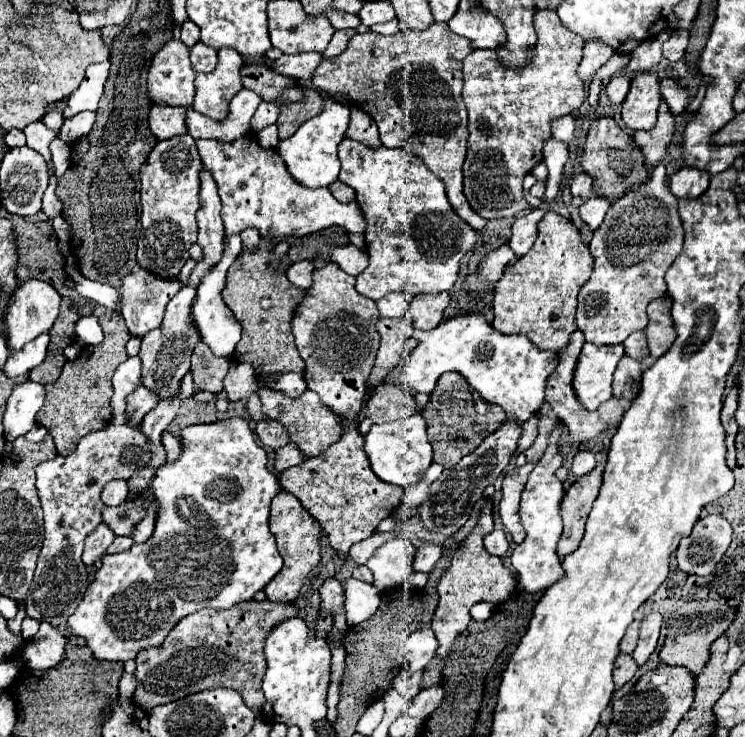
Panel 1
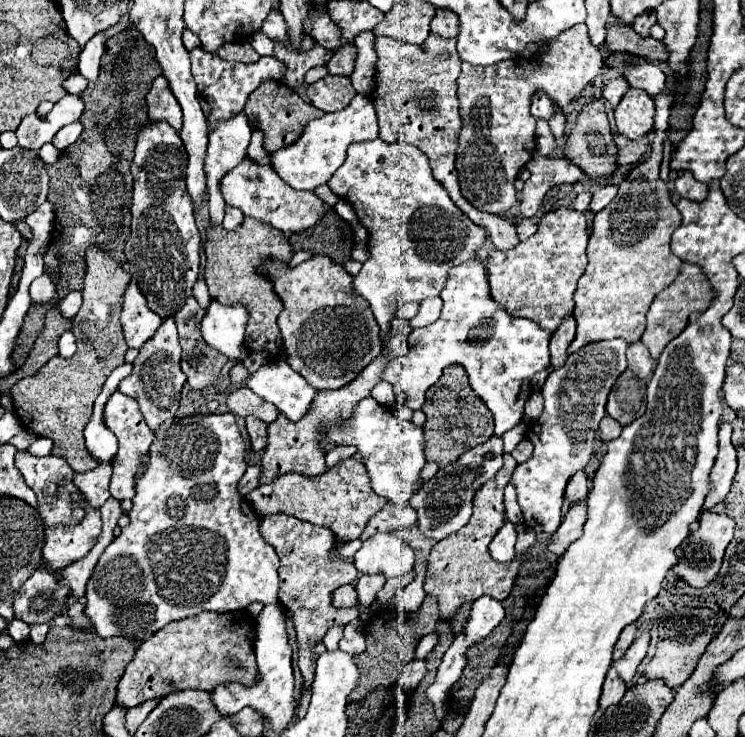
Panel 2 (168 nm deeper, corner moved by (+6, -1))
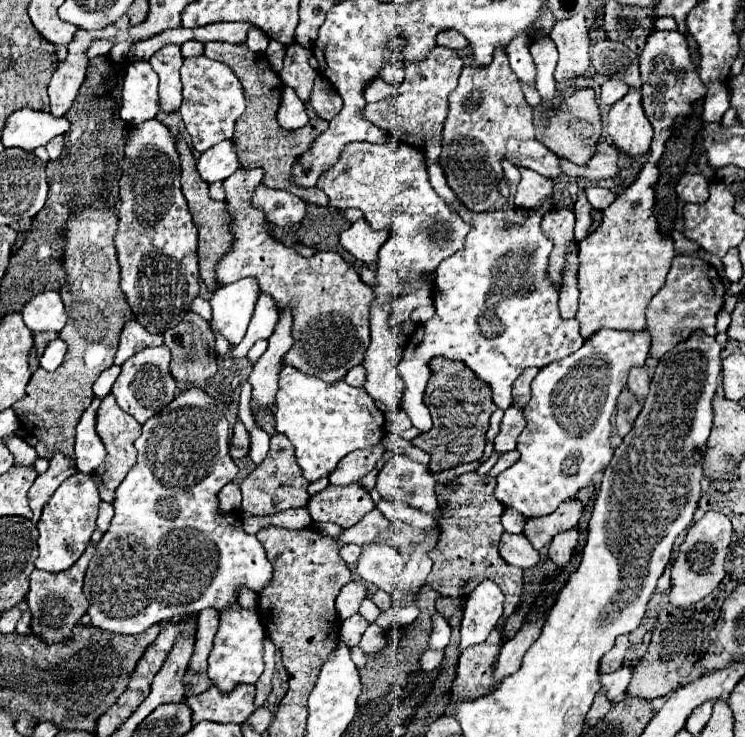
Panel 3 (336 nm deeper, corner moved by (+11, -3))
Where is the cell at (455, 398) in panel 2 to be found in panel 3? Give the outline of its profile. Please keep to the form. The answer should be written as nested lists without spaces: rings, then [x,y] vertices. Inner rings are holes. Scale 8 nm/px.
[[[434,357],[428,363],[430,381],[424,391],[424,403],[430,409],[434,427],[412,439],[412,445],[430,455],[430,469],[444,471],[460,463],[480,461],[484,455],[484,441],[490,423],[490,415],[498,409],[492,401],[492,389],[488,383],[480,381],[472,369],[460,361],[448,361],[444,357]]]

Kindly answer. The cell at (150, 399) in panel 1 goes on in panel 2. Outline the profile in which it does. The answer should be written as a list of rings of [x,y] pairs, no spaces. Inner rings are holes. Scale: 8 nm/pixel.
[[[113,393],[111,399],[105,405],[105,425],[117,435],[119,439],[119,451],[113,459],[113,477],[111,477],[111,485],[109,485],[109,493],[115,499],[131,499],[135,493],[135,483],[133,483],[133,475],[137,471],[137,465],[141,461],[141,457],[149,451],[151,441],[153,441],[153,431],[145,425],[145,419],[139,411],[139,403],[133,397],[127,397],[123,393]]]

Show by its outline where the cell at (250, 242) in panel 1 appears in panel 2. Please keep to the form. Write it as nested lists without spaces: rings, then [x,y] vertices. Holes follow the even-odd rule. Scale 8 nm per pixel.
[[[227,207],[227,211],[225,211],[225,221],[223,221],[223,227],[225,227],[227,231],[233,231],[233,229],[241,227],[243,221],[245,221],[245,215],[243,215],[239,209]]]

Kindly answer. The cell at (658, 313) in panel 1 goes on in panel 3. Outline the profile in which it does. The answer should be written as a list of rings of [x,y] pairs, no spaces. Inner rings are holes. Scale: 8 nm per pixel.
[[[676,255],[666,285],[654,295],[646,311],[646,329],[652,335],[650,357],[660,359],[666,351],[686,341],[698,329],[706,335],[716,335],[716,315],[724,305],[724,295],[726,283],[712,265],[692,255]]]

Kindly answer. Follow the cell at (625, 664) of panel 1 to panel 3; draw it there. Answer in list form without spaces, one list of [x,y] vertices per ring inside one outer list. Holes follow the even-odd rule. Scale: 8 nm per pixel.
[[[600,689],[600,691],[596,693],[596,697],[594,697],[594,703],[592,703],[586,719],[588,719],[588,721],[598,721],[598,719],[602,719],[610,709],[612,709],[612,703],[608,703],[608,697],[604,695],[604,689]]]

